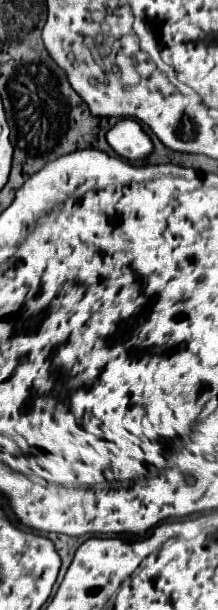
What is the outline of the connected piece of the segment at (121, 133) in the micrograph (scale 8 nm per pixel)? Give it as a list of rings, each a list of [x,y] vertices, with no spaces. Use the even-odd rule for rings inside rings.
[[[134,119],[118,121],[106,135],[110,147],[128,161],[144,161],[152,151],[154,143],[144,133],[142,125]]]

